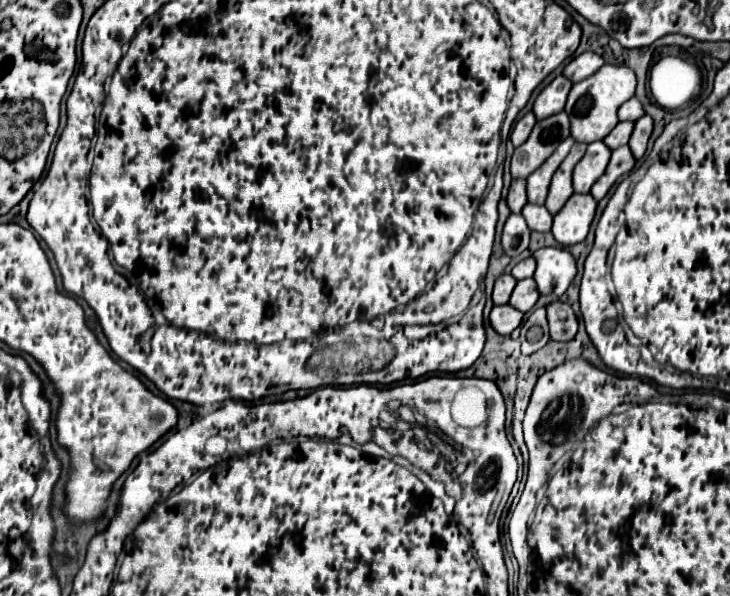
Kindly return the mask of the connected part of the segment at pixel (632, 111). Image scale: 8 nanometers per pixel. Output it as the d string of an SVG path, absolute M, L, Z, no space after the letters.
M632 97L626 103L622 103L620 109L618 109L618 119L620 121L636 121L642 115L644 115L644 109L642 109L642 105L640 105L640 101L636 97Z

